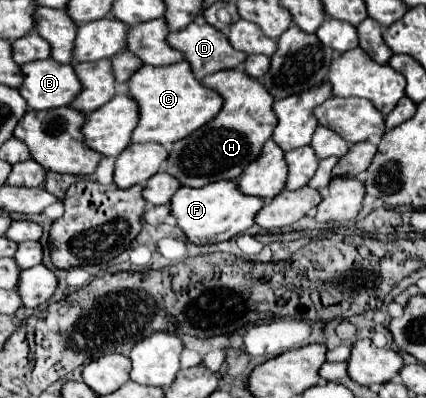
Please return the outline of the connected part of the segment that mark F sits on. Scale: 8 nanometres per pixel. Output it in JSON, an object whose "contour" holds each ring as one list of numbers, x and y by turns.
{"contour":[[212,182,202,188,180,188,170,200,170,214,176,218,176,226,184,232,186,240,192,244,212,244,224,242,254,224,256,212,262,208,264,200,258,196,246,196,238,192,236,182]]}

